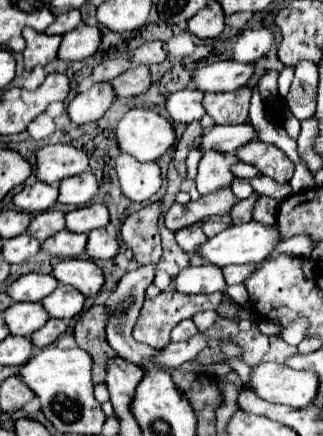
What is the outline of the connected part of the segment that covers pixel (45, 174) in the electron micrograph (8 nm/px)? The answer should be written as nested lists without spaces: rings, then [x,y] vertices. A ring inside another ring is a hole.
[[[44,145],[36,151],[36,177],[42,183],[60,183],[64,177],[80,175],[86,169],[86,153],[72,145]]]

